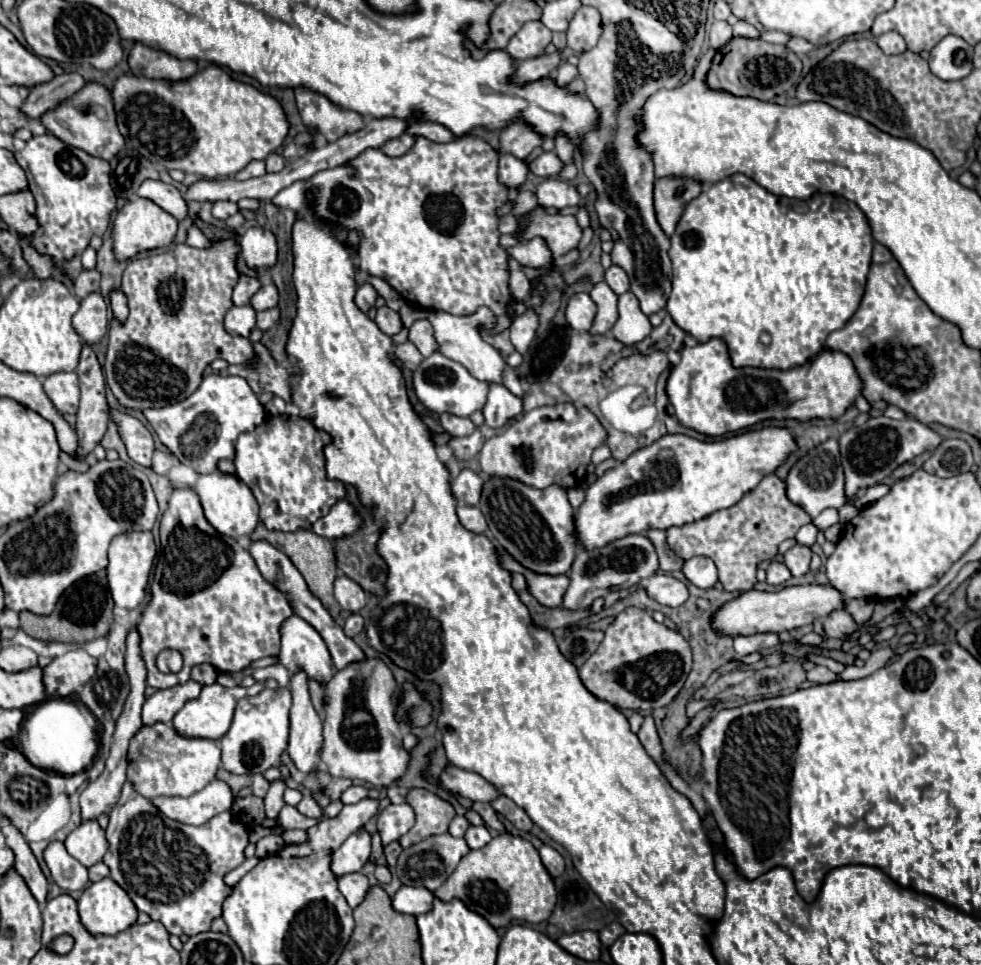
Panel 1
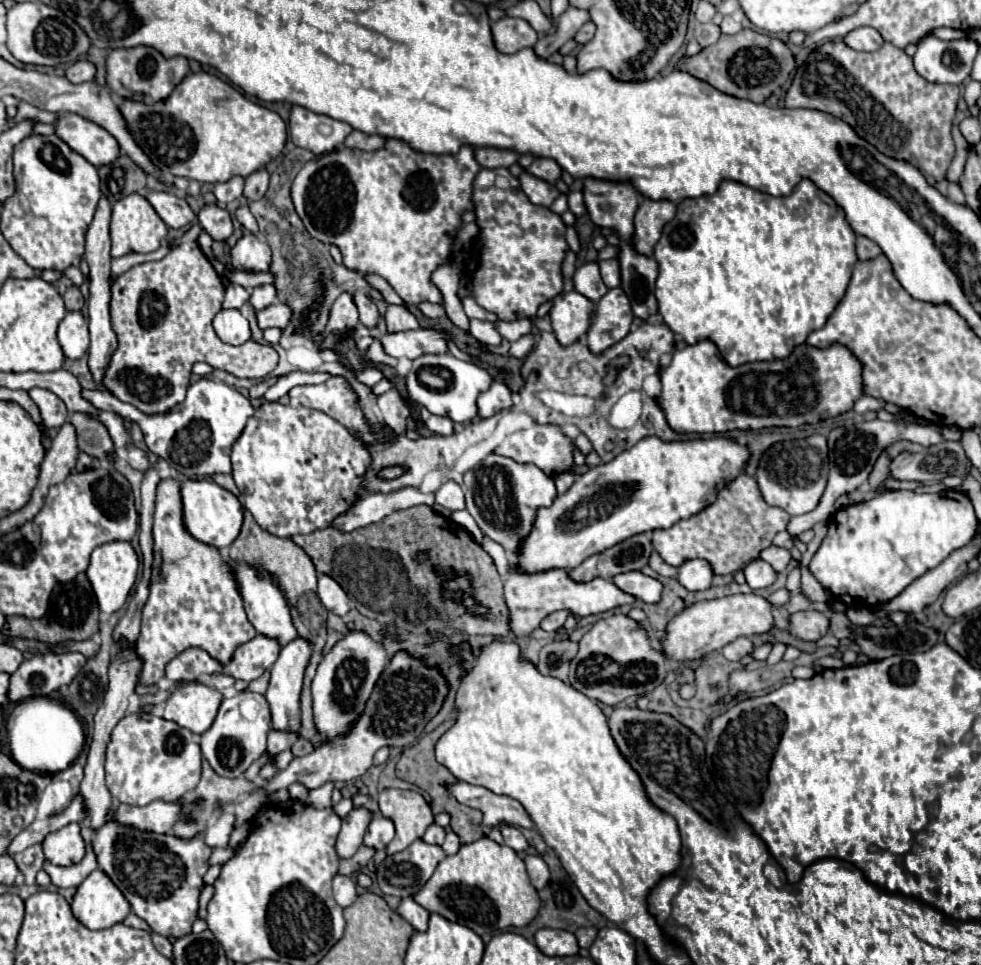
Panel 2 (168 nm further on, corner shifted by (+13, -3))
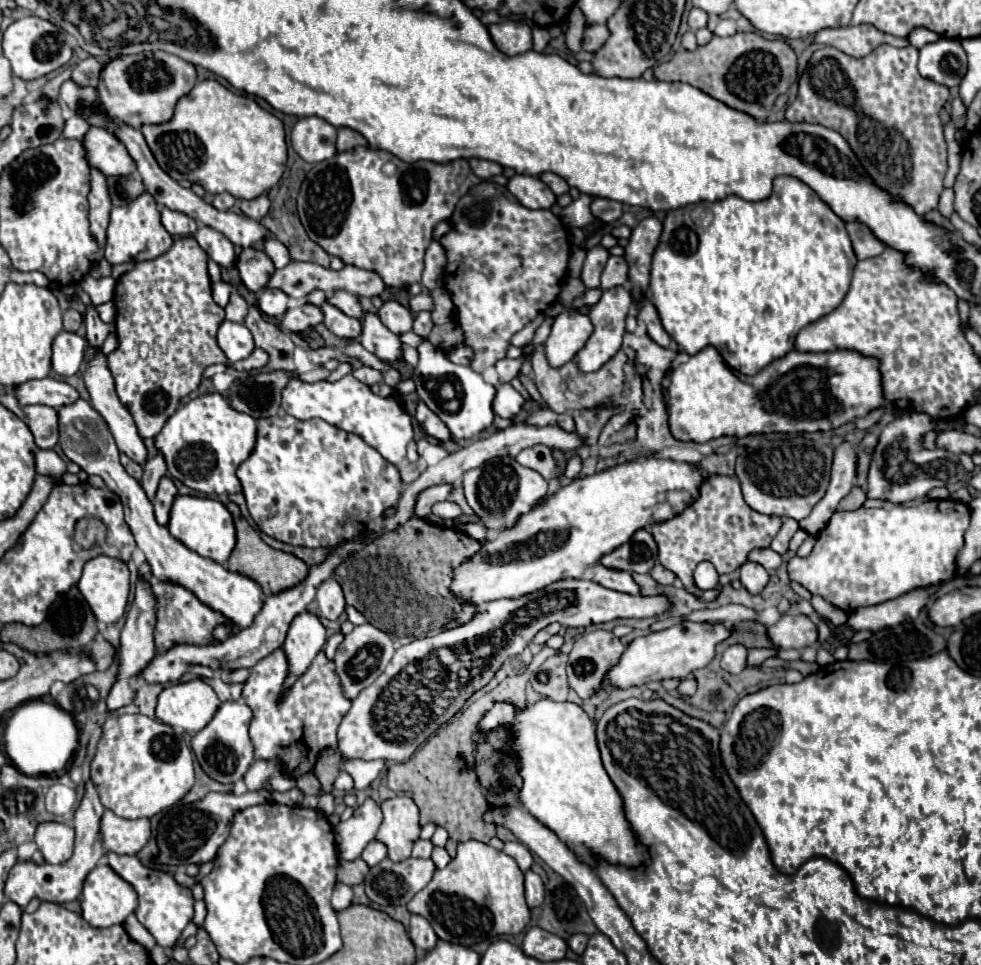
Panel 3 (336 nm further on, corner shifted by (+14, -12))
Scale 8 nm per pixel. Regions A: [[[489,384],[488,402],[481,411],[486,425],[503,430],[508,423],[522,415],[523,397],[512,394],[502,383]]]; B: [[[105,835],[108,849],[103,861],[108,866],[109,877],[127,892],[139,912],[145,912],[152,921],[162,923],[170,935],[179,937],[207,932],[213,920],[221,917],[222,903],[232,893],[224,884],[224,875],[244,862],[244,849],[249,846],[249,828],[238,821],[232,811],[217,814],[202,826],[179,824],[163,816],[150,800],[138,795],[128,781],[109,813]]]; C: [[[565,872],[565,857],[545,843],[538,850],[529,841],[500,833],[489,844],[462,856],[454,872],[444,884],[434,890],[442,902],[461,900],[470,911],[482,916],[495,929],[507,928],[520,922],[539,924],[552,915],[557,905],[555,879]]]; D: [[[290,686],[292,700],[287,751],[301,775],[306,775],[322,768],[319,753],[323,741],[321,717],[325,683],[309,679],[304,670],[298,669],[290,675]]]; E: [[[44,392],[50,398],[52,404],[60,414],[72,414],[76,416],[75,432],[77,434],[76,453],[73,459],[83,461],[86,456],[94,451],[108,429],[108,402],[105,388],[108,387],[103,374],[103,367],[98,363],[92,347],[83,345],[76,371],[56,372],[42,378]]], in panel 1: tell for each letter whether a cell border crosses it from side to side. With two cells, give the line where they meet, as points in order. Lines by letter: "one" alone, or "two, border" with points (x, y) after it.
A: one
B: one
C: two, border (538, 850), (541, 863), (553, 880)
D: two, border (309, 679), (307, 688), (311, 703), (321, 714)
E: two, border (76, 371), (79, 395), (75, 415)

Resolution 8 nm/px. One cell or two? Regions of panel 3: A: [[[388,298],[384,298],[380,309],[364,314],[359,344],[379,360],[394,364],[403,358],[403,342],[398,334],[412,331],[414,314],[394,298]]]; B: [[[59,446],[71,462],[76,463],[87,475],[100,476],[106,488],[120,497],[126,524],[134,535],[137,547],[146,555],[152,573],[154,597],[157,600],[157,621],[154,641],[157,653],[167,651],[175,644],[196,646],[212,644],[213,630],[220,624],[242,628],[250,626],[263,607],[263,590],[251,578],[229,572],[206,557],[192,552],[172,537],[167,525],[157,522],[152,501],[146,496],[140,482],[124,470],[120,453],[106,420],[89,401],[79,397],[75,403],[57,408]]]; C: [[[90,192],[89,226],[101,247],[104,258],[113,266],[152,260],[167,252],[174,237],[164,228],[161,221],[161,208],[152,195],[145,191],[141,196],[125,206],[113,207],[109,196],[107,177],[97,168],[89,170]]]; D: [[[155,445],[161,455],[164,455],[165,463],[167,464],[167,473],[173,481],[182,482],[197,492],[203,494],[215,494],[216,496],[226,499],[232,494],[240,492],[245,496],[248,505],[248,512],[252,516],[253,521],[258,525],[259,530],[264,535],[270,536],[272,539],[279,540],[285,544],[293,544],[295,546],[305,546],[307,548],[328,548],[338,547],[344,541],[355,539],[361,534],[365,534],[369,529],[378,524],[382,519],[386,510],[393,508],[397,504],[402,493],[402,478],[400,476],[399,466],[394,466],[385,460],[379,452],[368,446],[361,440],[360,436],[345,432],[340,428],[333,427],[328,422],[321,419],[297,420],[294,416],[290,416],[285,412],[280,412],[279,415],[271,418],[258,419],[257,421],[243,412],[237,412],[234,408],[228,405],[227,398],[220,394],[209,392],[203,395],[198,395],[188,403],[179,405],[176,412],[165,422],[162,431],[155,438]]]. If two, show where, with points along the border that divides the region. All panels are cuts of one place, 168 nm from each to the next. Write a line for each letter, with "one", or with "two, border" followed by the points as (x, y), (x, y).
A: two, border (376, 311), (379, 319), (397, 335)
B: two, border (153, 579), (178, 583), (191, 591), (210, 608), (219, 611), (230, 623)
C: two, border (112, 206), (105, 229), (105, 242), (102, 250)
D: two, border (257, 421), (254, 447), (249, 456), (236, 469), (241, 491)

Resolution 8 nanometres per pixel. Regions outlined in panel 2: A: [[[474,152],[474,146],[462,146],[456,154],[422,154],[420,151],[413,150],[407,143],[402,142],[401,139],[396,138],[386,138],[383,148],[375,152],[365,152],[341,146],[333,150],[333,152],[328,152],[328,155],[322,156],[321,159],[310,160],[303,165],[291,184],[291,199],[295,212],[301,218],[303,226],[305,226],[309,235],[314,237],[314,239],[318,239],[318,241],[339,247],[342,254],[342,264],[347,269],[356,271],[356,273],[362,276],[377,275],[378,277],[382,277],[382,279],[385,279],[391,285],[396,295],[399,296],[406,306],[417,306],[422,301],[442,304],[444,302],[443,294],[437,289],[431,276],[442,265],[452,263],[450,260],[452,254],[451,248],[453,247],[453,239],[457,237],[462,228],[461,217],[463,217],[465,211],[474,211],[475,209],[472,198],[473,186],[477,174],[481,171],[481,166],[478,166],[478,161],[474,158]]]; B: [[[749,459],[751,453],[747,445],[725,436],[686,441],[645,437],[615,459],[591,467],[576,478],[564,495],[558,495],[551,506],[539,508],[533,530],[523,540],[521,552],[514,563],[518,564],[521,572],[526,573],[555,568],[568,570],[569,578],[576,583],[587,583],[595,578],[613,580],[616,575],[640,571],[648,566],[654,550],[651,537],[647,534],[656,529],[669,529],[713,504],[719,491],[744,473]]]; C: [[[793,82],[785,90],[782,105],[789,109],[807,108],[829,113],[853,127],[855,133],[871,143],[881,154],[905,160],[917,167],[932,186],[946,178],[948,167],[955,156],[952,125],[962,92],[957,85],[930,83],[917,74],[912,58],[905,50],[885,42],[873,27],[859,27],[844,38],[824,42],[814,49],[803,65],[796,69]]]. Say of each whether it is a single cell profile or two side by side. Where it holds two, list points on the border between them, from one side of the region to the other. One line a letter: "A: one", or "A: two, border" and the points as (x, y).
A: one
B: two, border (646, 534), (633, 534), (589, 556), (583, 562), (568, 570)
C: two, border (842, 39), (853, 49), (868, 52), (878, 49), (886, 42)

